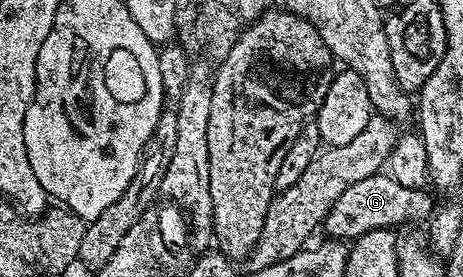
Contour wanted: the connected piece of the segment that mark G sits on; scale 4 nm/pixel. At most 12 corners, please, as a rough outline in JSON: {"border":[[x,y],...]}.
{"border":[[388,173],[350,185],[322,229],[353,241],[429,220],[429,190]]}

